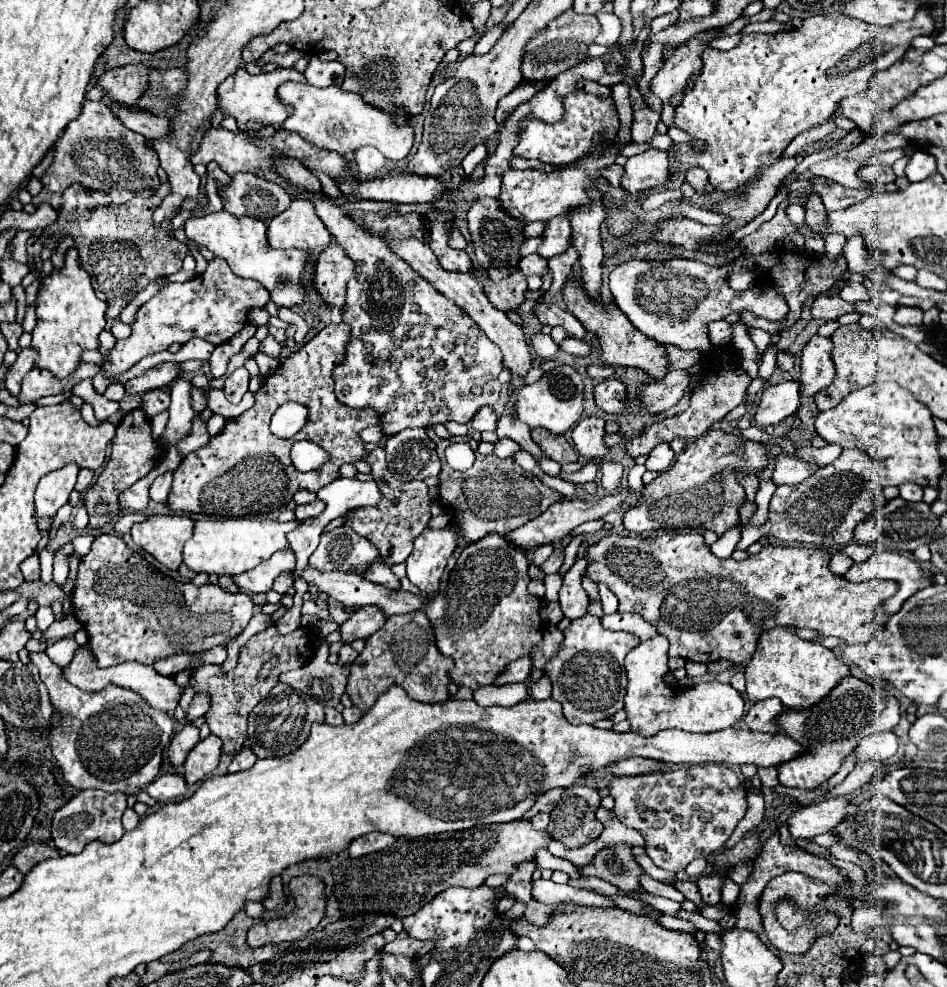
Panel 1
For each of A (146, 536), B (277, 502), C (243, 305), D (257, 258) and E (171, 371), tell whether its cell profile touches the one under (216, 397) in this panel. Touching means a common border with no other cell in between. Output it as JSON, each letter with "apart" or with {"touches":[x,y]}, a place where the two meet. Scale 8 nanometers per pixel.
{"A":"apart","B":{"touches":[244,410]},"C":"apart","D":"apart","E":"apart"}

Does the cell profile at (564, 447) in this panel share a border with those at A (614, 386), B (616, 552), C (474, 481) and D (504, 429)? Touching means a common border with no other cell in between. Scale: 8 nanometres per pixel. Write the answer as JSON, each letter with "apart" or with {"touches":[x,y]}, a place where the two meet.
{"A":"apart","B":"apart","C":"apart","D":{"touches":[538,444]}}

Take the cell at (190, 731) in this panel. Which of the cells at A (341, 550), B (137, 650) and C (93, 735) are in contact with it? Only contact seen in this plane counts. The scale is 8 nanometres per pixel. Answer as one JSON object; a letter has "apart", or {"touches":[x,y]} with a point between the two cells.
{"A":"apart","B":"apart","C":{"touches":[170,740]}}

